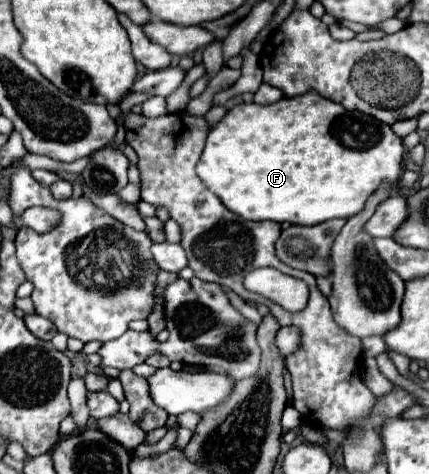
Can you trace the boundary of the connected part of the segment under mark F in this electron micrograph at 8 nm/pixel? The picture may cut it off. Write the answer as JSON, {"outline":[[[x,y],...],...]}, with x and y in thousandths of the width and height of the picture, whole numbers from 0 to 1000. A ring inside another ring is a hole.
{"outline":[[[718,190],[713,198],[685,203],[685,207],[657,207],[639,219],[625,224],[601,224],[601,219],[559,219],[545,224],[490,278],[480,291],[480,308],[476,321],[457,346],[457,367],[466,371],[466,380],[480,388],[485,401],[494,401],[531,443],[541,443],[545,451],[573,460],[573,464],[634,464],[634,468],[676,468],[676,473],[746,473],[774,460],[816,460],[834,447],[844,447],[853,422],[890,392],[890,384],[904,384],[914,397],[932,388],[932,376],[942,367],[942,300],[932,287],[923,287],[914,278],[914,270],[895,257],[881,257],[872,245],[844,241],[834,232],[807,232],[802,224],[769,215],[760,207],[751,207],[741,194]]]}

